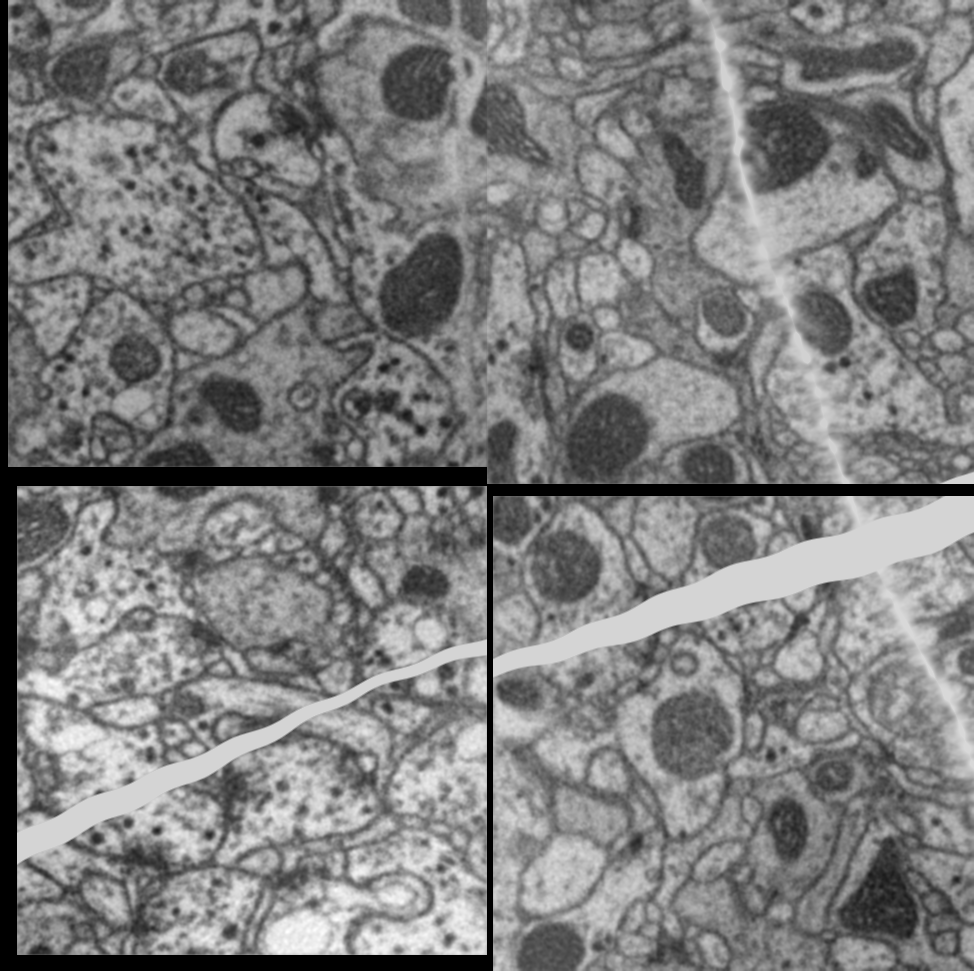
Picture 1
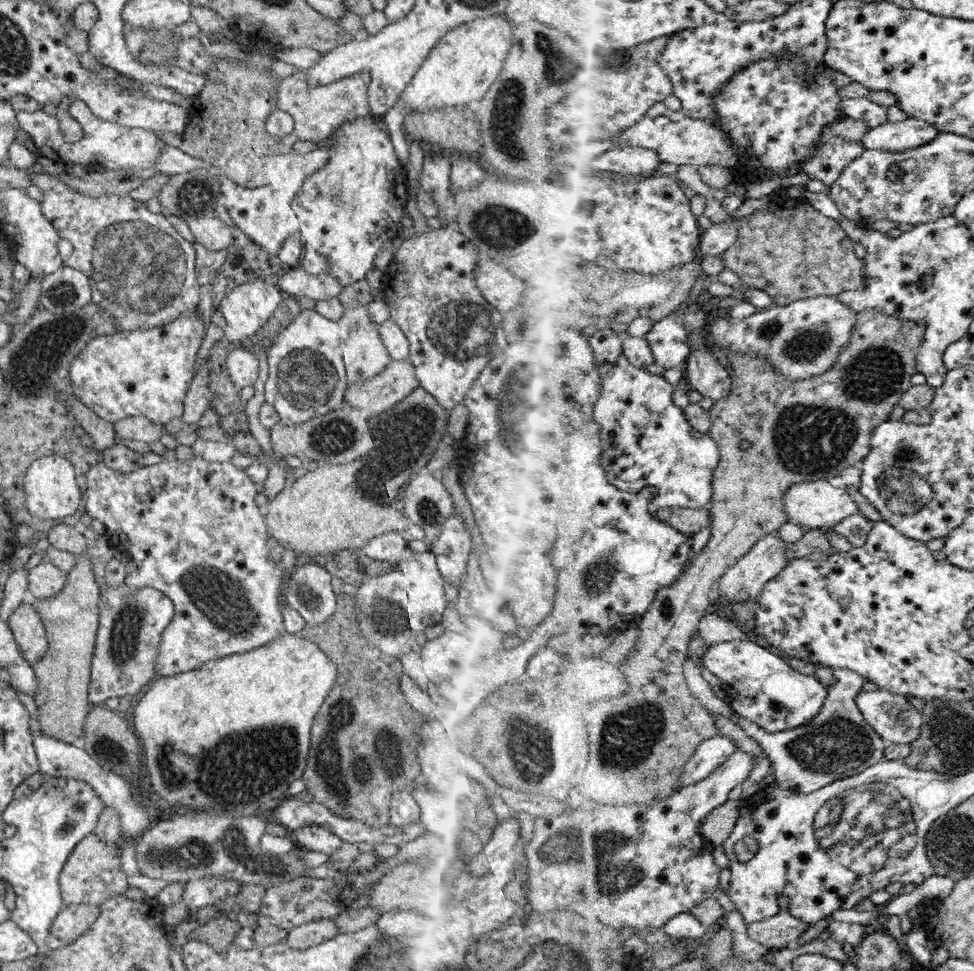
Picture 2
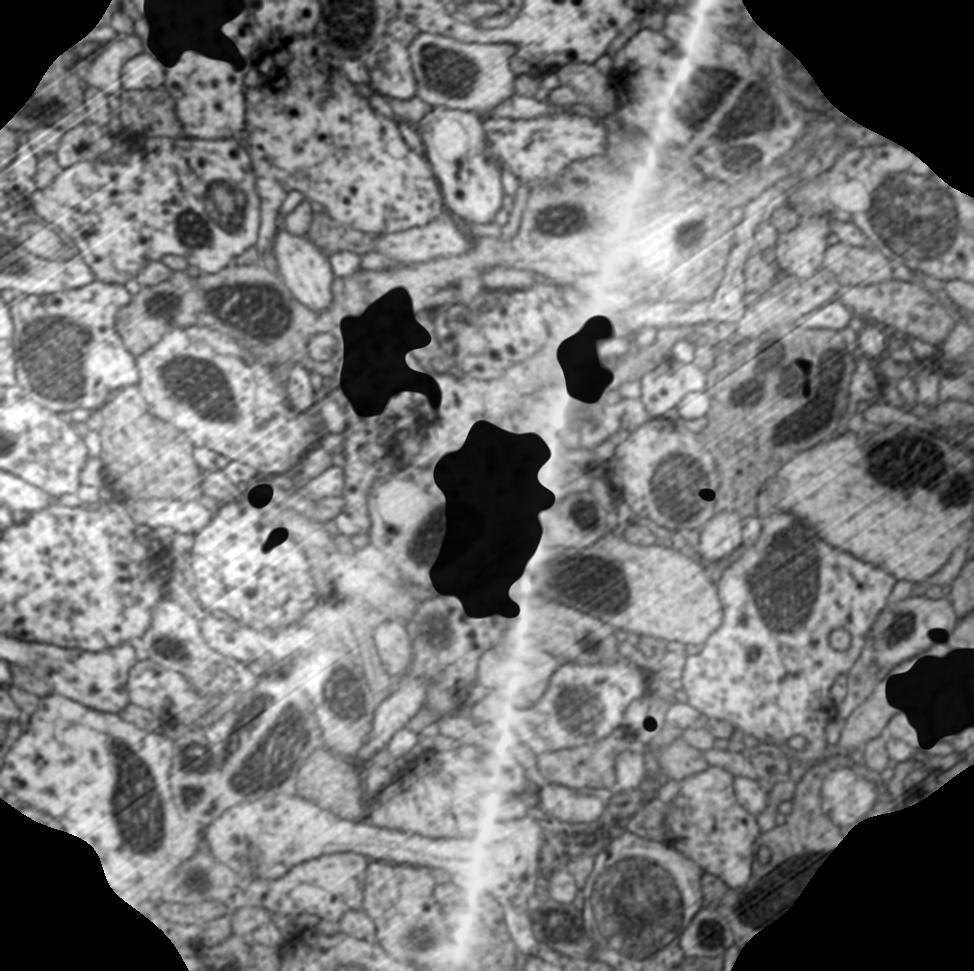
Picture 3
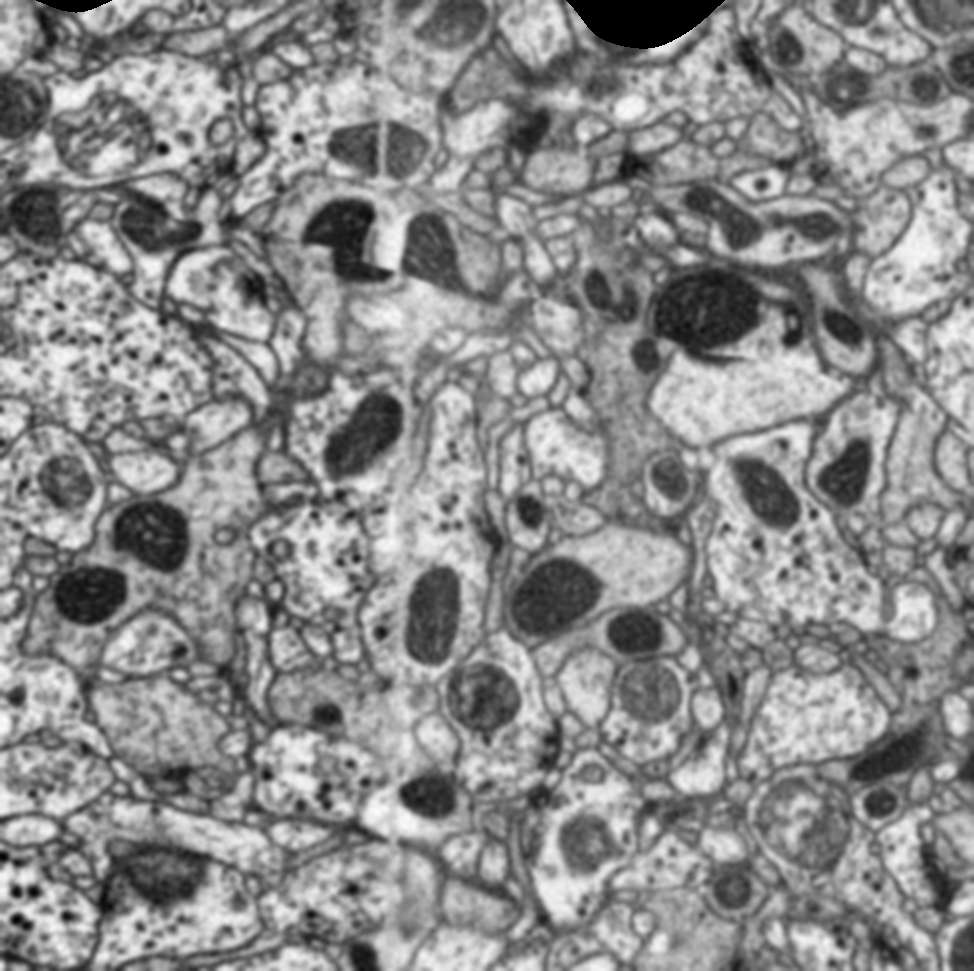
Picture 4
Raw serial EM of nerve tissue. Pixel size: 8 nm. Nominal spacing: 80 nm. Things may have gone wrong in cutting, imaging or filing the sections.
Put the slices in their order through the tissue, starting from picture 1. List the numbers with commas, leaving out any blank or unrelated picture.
1, 4, 2, 3

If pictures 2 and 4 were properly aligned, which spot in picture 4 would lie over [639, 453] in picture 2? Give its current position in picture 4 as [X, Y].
[323, 539]

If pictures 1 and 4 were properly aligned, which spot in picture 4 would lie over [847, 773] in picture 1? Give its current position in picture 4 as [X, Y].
[739, 895]

